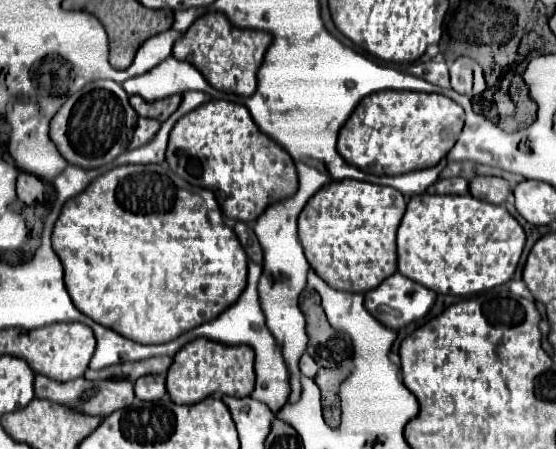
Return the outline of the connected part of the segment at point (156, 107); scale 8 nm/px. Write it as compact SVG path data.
M130 96L130 104L132 108L136 110L138 116L144 116L144 118L154 118L158 122L164 122L170 114L176 112L178 104L180 104L180 96L168 96L164 100L156 100L156 102L146 102L144 98L140 96Z

